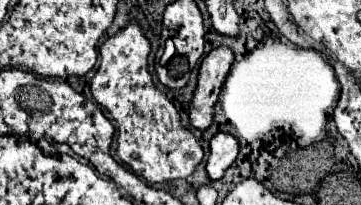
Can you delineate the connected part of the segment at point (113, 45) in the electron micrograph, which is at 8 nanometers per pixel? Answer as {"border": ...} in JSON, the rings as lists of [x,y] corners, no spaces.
{"border":[[[132,19],[118,35],[108,37],[100,45],[100,67],[90,81],[92,97],[98,105],[106,107],[118,125],[118,157],[136,175],[148,183],[184,179],[192,175],[204,159],[204,151],[194,133],[182,125],[178,109],[154,85],[148,71],[150,41],[144,37],[142,27]]]}

